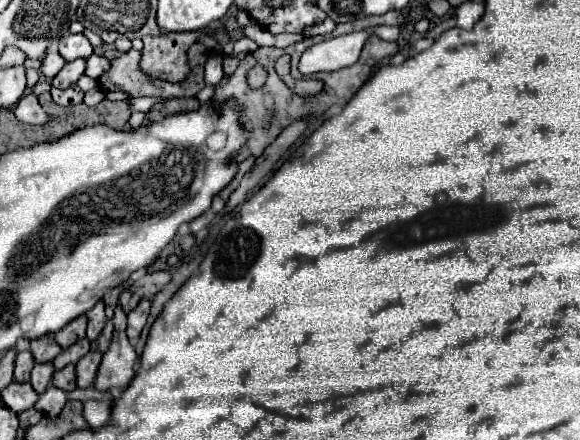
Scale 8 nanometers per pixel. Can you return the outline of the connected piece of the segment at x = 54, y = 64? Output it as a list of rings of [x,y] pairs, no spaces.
[[[52,49],[52,51],[46,51],[46,55],[42,57],[42,67],[40,67],[40,71],[42,71],[42,75],[44,77],[48,77],[48,79],[52,79],[62,67],[64,67],[64,59],[62,59],[62,55],[56,51],[56,49]]]

